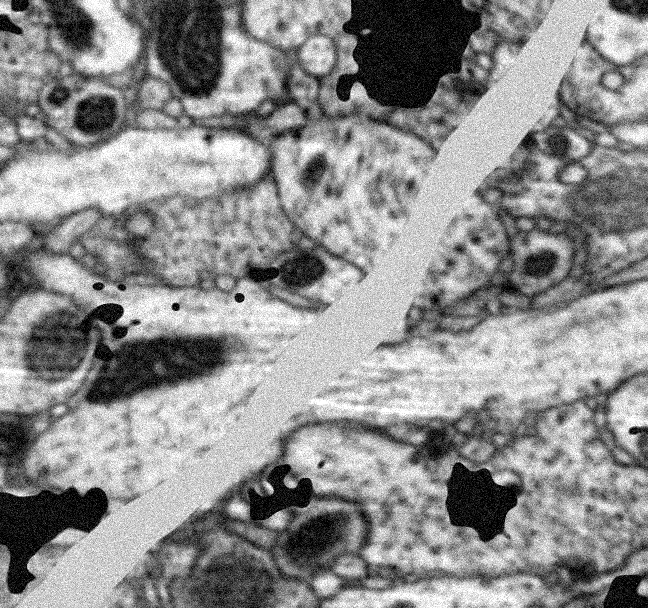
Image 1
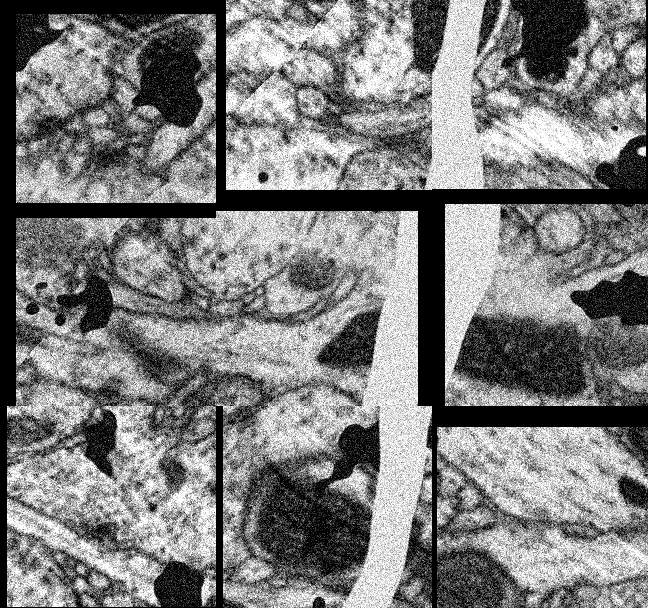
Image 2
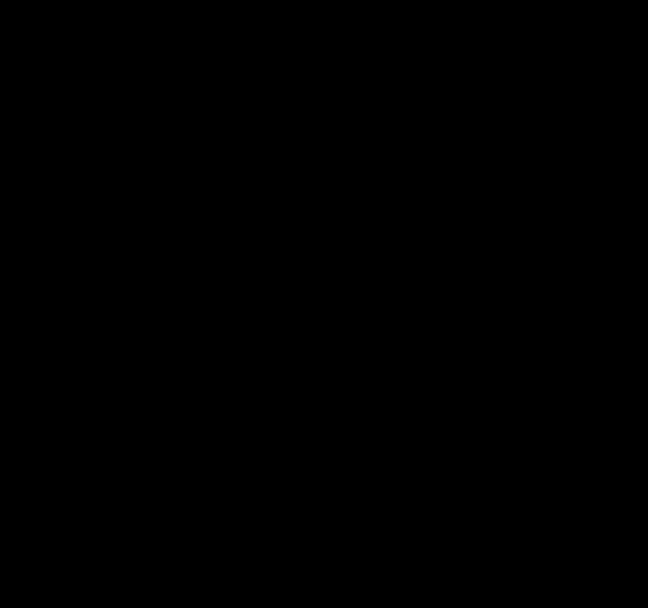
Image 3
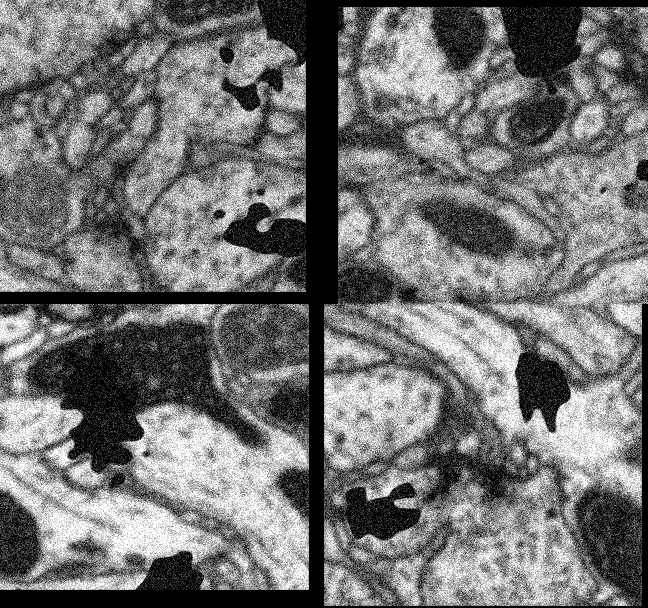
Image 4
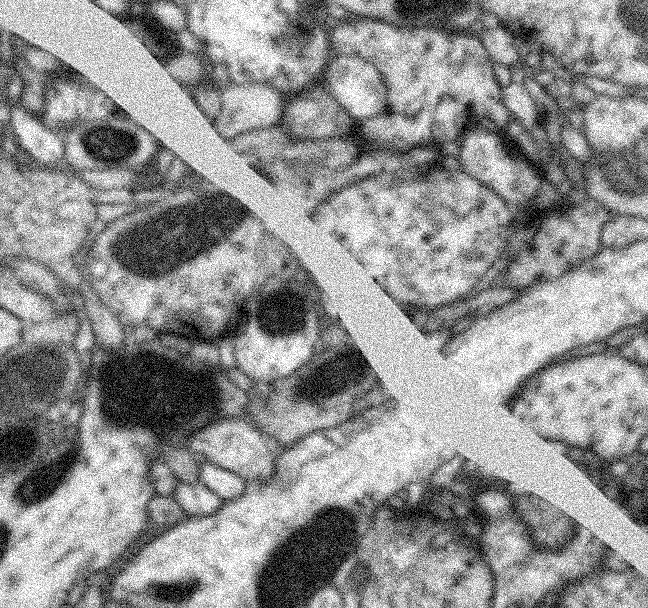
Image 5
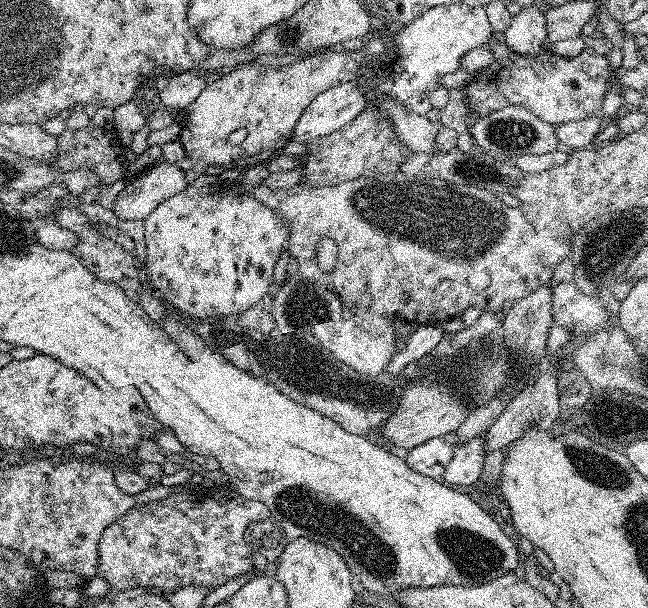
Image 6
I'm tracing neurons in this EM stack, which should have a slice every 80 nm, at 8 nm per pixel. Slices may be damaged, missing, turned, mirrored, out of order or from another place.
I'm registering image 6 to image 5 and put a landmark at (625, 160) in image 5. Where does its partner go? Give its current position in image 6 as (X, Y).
(38, 180)

